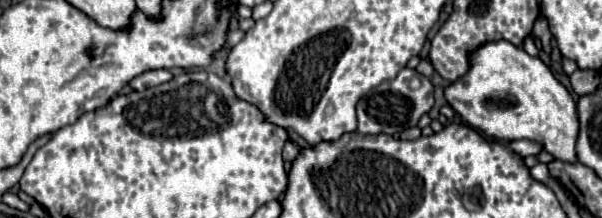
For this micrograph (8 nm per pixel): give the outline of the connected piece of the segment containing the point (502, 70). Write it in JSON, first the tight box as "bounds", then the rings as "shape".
{"bounds":[445,41,579,163],"shape":[[[507,41],[485,43],[471,55],[471,69],[445,89],[449,105],[465,123],[497,141],[529,139],[541,143],[555,159],[575,163],[575,135],[579,131],[575,101],[549,67]]]}

